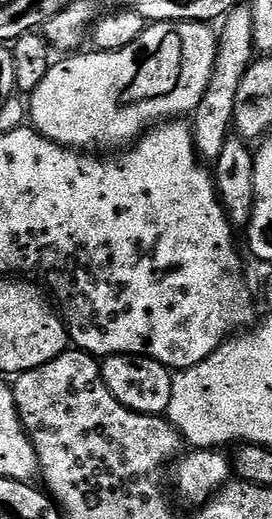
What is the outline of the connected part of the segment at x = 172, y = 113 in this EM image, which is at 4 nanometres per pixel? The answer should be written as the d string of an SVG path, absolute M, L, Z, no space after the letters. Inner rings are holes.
M158 21L145 28L139 35L139 39L135 39L135 43L131 43L127 47L116 49L115 51L85 52L86 51L77 51L72 55L62 56L60 58L62 61L60 61L60 59L54 60L53 65L47 71L46 77L43 78L43 83L39 83L39 87L35 87L35 91L28 94L27 117L31 122L32 128L46 137L48 141L56 143L56 145L63 145L78 151L113 151L118 147L125 147L130 143L136 142L137 138L140 137L142 133L158 123L181 119L186 115L192 114L193 110L196 109L197 105L203 99L203 95L211 83L213 68L217 66L219 37L215 32L214 26L204 21Z

